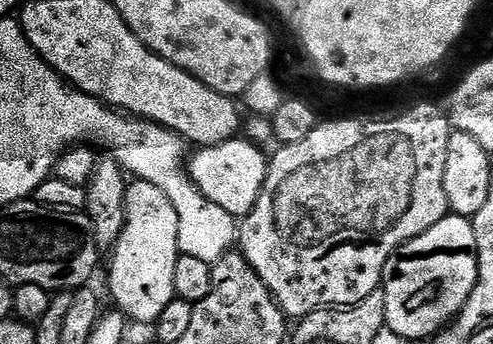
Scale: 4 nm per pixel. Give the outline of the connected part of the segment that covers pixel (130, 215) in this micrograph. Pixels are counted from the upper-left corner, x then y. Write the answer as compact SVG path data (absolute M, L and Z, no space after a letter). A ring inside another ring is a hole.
M131 180L126 187L126 226L110 257L110 293L119 310L131 322L154 324L164 307L175 299L172 278L176 276L180 219L172 199L160 187Z

